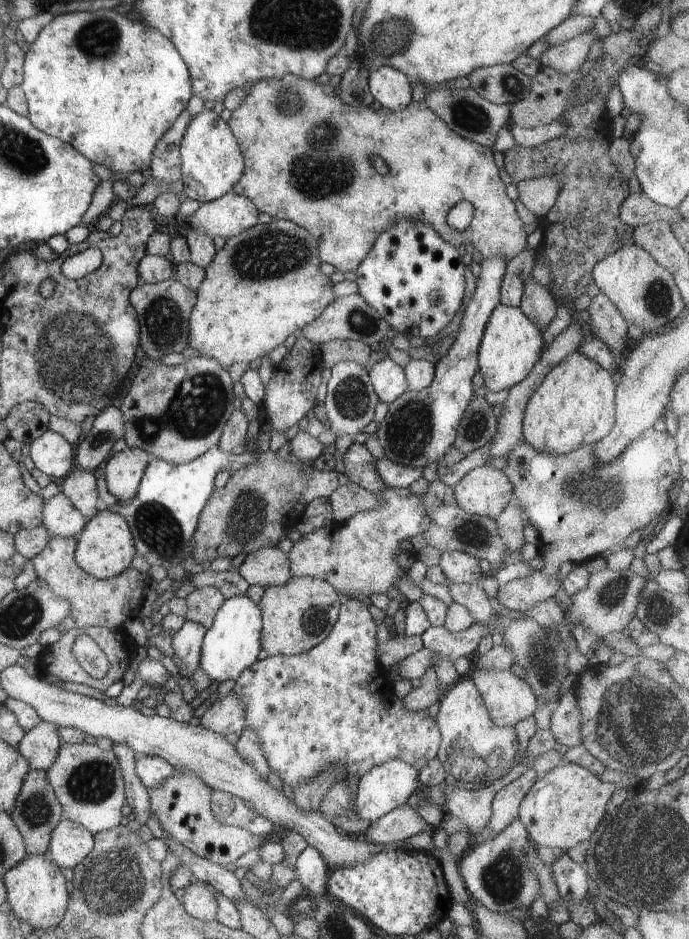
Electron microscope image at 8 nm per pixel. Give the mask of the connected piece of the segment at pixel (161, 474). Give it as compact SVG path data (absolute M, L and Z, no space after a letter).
M214 445L192 462L181 465L152 458L145 468L136 496L127 502L130 504L130 508L118 508L116 510L129 524L137 556L142 556L151 567L162 566L164 570L170 570L172 566L180 566L184 562L184 558L190 554L190 544L193 542L192 536L198 526L200 513L207 505L210 495L216 493L214 484L216 474L221 470L236 472L241 468L253 465L256 461L257 453L246 452L241 455L233 455L219 450L218 445Z

